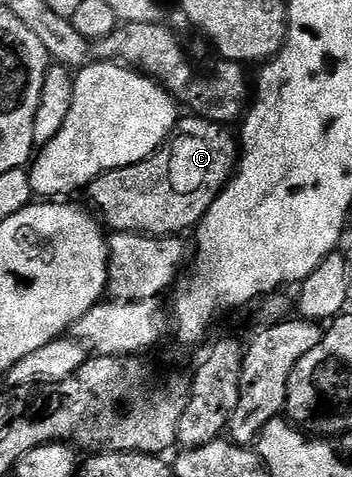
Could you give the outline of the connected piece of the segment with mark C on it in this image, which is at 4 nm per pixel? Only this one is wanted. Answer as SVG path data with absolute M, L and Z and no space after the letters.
M187 115L187 118L176 120L175 128L171 130L166 141L160 145L158 151L153 155L149 155L145 159L141 159L141 163L133 163L129 167L117 167L113 171L105 171L97 179L93 179L89 186L89 194L91 193L91 201L95 204L94 212L101 218L102 224L108 230L117 233L144 233L147 237L174 237L176 235L186 234L186 229L194 230L202 221L203 216L209 211L209 207L217 199L217 195L223 188L231 182L235 176L235 170L239 163L240 147L234 132L230 133L230 128L224 127L220 122L209 121L205 117L198 115Z

